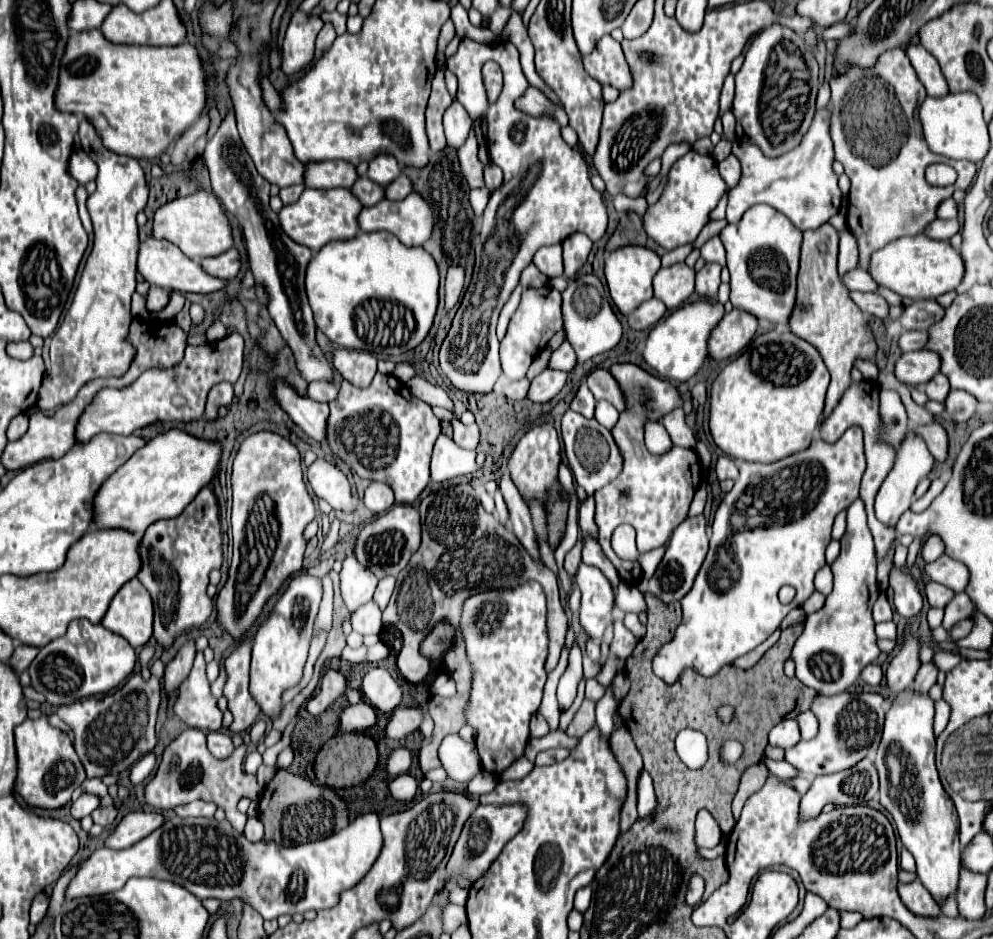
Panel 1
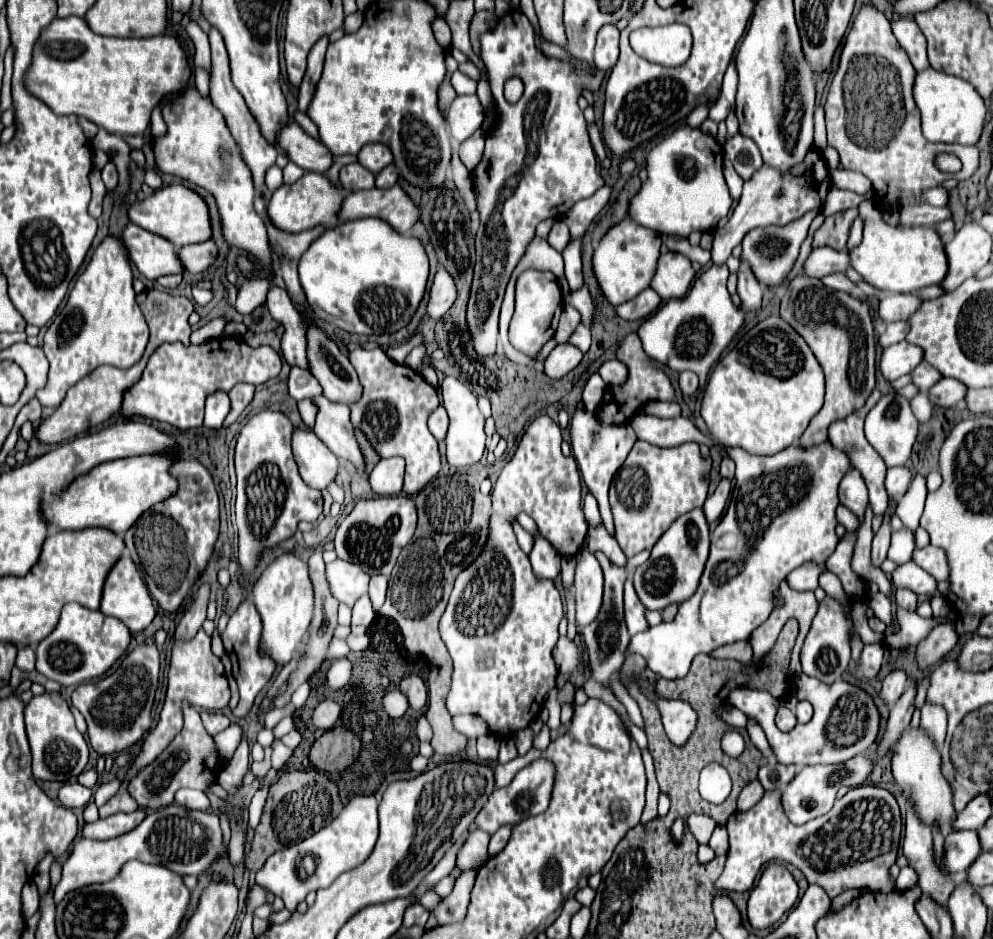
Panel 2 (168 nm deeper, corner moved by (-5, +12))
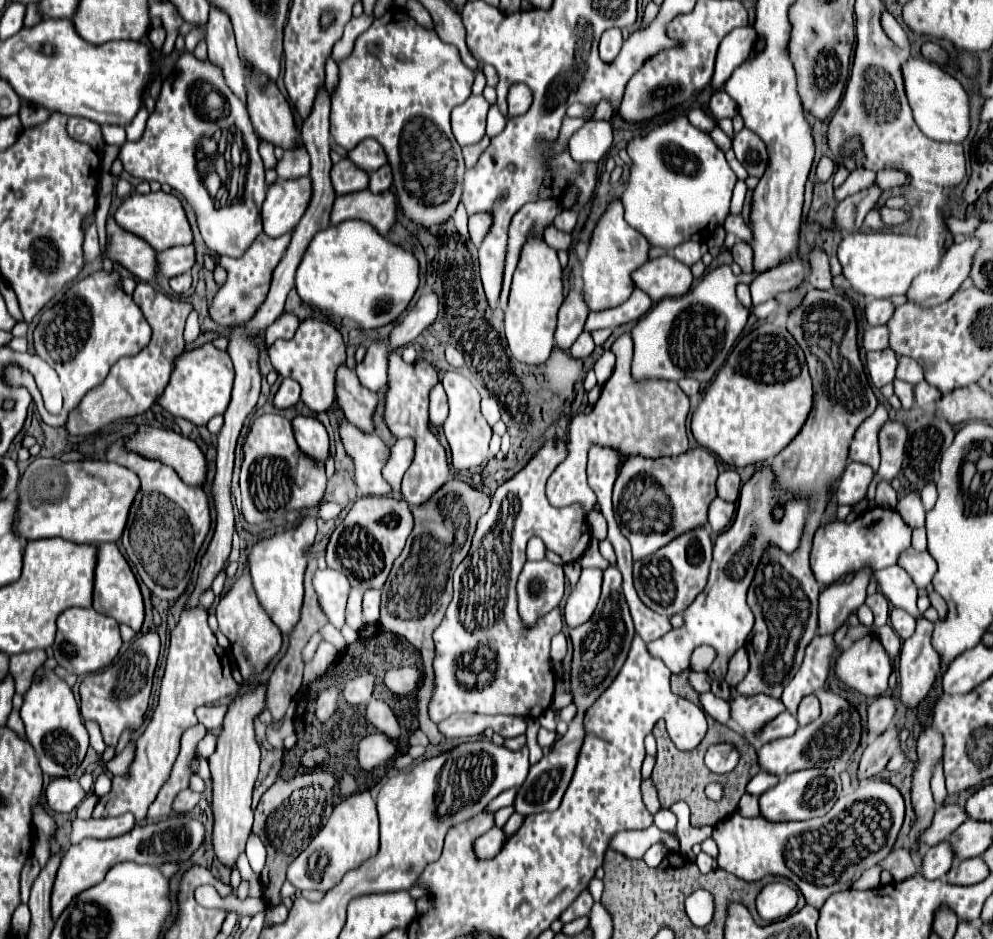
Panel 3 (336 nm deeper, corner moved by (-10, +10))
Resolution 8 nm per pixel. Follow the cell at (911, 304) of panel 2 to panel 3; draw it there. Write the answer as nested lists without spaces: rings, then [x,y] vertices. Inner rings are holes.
[[[870,299],[864,307],[864,317],[868,325],[886,325],[894,311],[894,305],[888,299]]]

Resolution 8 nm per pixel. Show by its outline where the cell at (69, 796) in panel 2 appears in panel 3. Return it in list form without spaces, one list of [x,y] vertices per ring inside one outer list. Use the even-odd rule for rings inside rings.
[[[58,777],[52,779],[44,789],[44,807],[56,813],[70,813],[80,805],[84,797],[86,793],[76,779]]]

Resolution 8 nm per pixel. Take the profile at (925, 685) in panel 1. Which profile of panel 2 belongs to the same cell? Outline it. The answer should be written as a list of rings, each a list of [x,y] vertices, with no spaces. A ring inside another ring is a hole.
[[[911,679],[909,687],[905,689],[905,693],[899,697],[899,701],[891,707],[891,715],[887,721],[887,729],[885,735],[879,739],[879,755],[885,755],[887,751],[891,751],[891,747],[897,743],[897,737],[903,733],[903,729],[909,727],[913,711],[915,711],[915,695],[917,695],[917,687],[919,681]]]

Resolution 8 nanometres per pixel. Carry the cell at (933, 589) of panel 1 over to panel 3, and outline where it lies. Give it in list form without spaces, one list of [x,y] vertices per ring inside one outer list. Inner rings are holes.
[[[898,565],[874,571],[874,579],[882,595],[900,609],[906,609],[915,618],[924,617],[917,608],[918,588],[914,587],[910,575],[902,571]]]

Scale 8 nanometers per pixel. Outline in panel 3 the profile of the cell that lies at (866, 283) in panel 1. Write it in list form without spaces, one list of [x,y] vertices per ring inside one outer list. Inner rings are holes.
[[[802,259],[802,263],[784,263],[782,267],[760,273],[750,283],[752,305],[774,299],[778,291],[788,291],[790,287],[794,287],[794,283],[802,283],[802,279],[808,279],[806,259]]]

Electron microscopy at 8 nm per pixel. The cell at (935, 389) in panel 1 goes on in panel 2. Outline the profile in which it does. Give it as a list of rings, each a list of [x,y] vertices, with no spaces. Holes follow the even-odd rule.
[[[921,361],[921,363],[917,365],[917,369],[913,371],[913,383],[915,383],[921,391],[929,391],[939,379],[941,379],[941,373],[939,373],[933,365],[929,365],[927,361]]]

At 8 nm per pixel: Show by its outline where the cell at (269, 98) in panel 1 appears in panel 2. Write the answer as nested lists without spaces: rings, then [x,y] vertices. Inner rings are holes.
[[[297,110],[297,112],[294,115],[294,120],[302,127],[302,129],[307,134],[316,139],[319,139],[317,126],[311,121],[311,119],[309,119],[307,114]]]

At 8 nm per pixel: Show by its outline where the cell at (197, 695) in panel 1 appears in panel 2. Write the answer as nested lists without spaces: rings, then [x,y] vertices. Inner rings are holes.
[[[201,629],[189,643],[177,643],[173,645],[173,651],[171,651],[171,667],[169,667],[169,681],[167,681],[167,697],[165,697],[165,705],[161,709],[161,715],[159,715],[159,723],[157,727],[153,727],[147,737],[145,737],[145,743],[139,751],[139,755],[135,757],[133,765],[129,767],[129,773],[123,781],[123,787],[119,789],[119,793],[115,797],[111,797],[103,807],[99,807],[99,815],[101,817],[109,817],[109,815],[115,815],[119,811],[135,811],[139,805],[137,801],[133,801],[129,797],[129,793],[125,793],[127,789],[127,783],[129,779],[145,765],[149,765],[159,753],[161,749],[165,749],[169,745],[169,741],[173,741],[173,737],[181,731],[183,727],[183,711],[181,711],[181,705],[183,701],[191,703],[191,705],[198,705],[198,708],[206,709],[207,711],[221,711],[223,707],[227,707],[229,703],[229,685],[227,685],[227,677],[225,677],[225,671],[223,671],[223,663],[219,657],[215,657],[211,653],[211,647],[209,647],[211,639],[205,635],[205,631]]]

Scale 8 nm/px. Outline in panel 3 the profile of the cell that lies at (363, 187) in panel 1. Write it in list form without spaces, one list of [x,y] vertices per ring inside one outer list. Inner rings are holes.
[[[340,159],[338,163],[334,163],[330,171],[330,179],[336,195],[368,189],[368,173],[364,173],[360,167],[354,167],[350,159]]]

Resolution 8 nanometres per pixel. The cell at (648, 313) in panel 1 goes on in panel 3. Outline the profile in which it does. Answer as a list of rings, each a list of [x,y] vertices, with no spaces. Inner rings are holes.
[[[634,289],[632,295],[628,297],[626,303],[618,305],[618,307],[612,307],[612,309],[606,309],[606,311],[592,311],[588,315],[588,321],[586,321],[586,329],[588,331],[594,331],[594,329],[604,329],[604,327],[618,327],[618,325],[624,325],[628,321],[638,321],[642,315],[646,315],[646,311],[652,307],[652,301],[646,293]]]

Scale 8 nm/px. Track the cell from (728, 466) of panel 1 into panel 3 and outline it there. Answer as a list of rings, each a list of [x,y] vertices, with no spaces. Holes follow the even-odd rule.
[[[728,469],[718,477],[718,497],[724,501],[736,503],[738,495],[740,495],[740,487],[742,487],[740,475],[734,469]]]

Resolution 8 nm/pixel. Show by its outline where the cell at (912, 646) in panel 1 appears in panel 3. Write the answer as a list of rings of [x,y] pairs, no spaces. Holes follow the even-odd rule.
[[[882,695],[868,705],[868,723],[866,729],[872,735],[880,735],[888,729],[892,717],[894,717],[894,707],[896,707],[896,697],[894,695]]]

